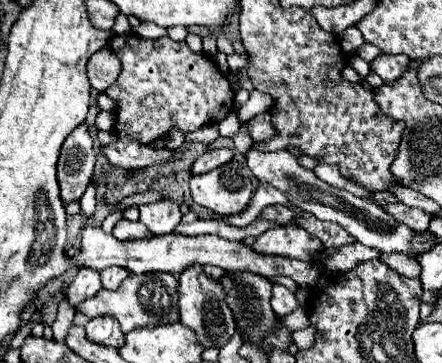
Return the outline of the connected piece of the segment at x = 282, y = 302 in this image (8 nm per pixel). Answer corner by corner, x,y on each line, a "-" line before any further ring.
273,285
273,297
271,297
271,307
279,317
289,315
291,311
295,311
299,307
293,291
289,291
283,285

